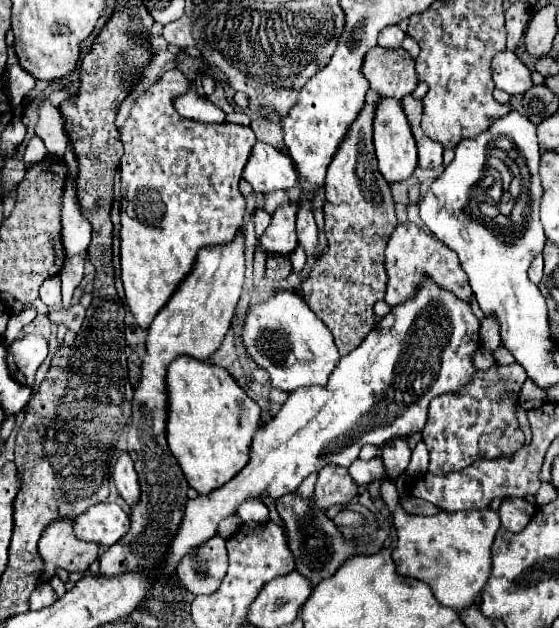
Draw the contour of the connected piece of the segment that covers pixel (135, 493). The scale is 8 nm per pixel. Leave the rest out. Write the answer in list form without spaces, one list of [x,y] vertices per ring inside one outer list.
[[[121,454],[117,464],[115,464],[115,474],[113,474],[115,486],[119,490],[119,496],[129,504],[137,506],[141,498],[141,488],[139,488],[139,476],[133,468],[133,460],[129,454]]]

